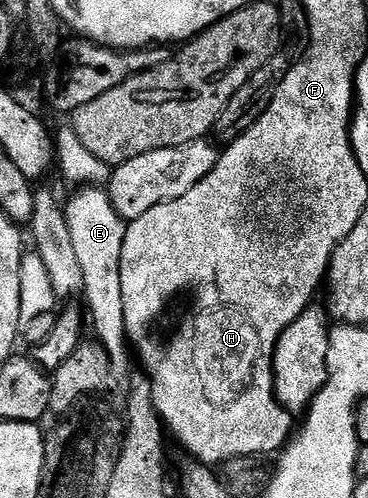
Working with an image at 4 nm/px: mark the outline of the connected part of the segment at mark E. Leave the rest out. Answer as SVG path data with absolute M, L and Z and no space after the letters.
M81 187L74 193L77 194L70 199L69 205L67 201L64 211L71 231L71 243L75 243L75 255L79 258L79 265L83 267L83 298L89 303L89 311L93 315L91 329L97 332L96 340L109 352L113 376L118 382L125 383L131 376L131 342L125 331L121 286L121 256L127 222L117 214L104 188Z

